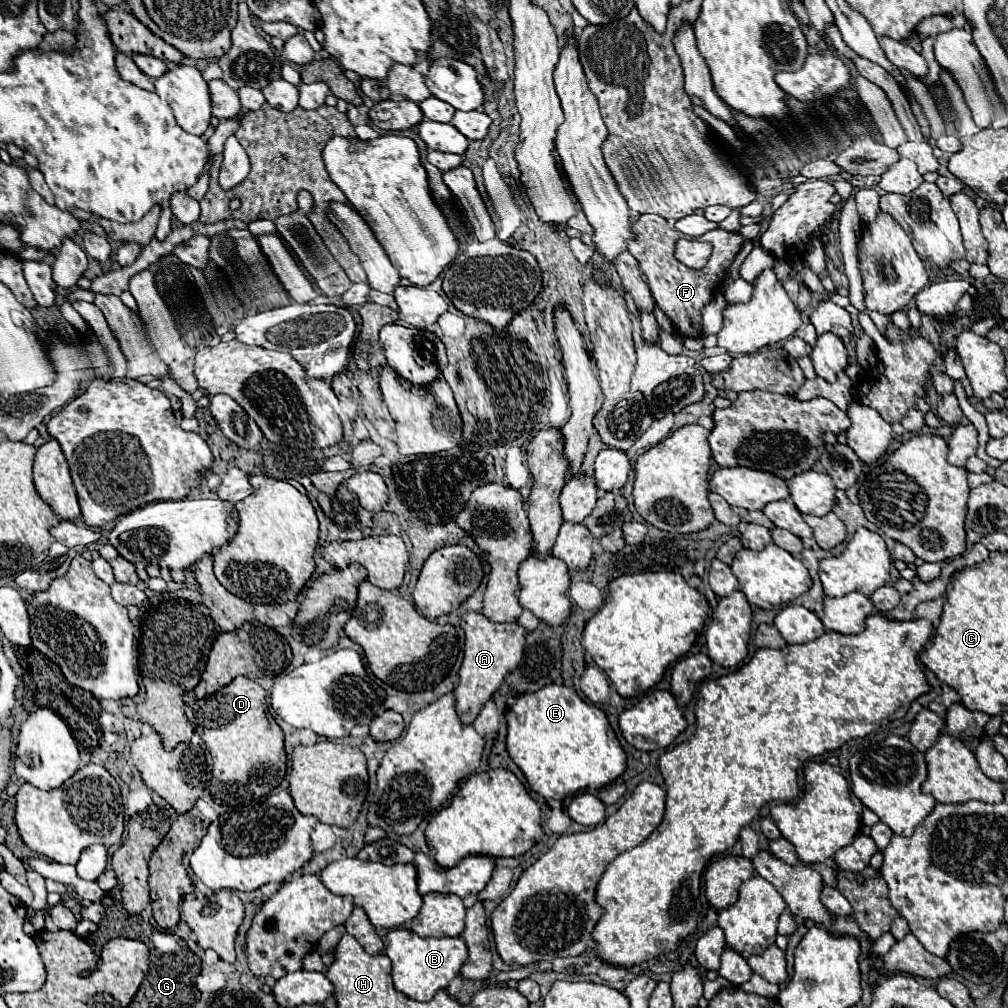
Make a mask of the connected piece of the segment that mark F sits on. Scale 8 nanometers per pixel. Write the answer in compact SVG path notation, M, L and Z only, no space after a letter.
M642 214L632 224L632 230L634 230L636 238L634 238L634 242L630 242L628 250L638 260L640 268L646 276L648 288L654 296L656 306L670 318L670 322L674 324L674 328L680 336L702 338L702 308L712 300L714 288L718 288L718 284L722 282L726 270L730 268L736 254L740 252L744 238L738 232L726 232L720 228L710 230L708 234L704 234L700 238L702 242L712 244L710 260L704 268L692 270L692 268L680 264L674 256L676 242L684 237L674 228L674 224L664 220L662 216L656 216L656 214Z

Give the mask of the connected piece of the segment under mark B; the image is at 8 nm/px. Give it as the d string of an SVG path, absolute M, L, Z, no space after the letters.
M390 930L384 938L384 954L392 960L394 988L412 1000L430 1000L436 990L444 990L452 978L460 974L460 966L468 958L468 948L460 938L422 938L412 930Z

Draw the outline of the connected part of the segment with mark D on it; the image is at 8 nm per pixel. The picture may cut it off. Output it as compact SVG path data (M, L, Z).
M238 676L220 692L186 706L194 732L212 754L210 792L216 804L238 806L270 794L286 776L284 734L266 708L266 692L246 676Z

